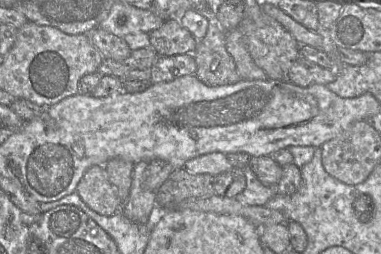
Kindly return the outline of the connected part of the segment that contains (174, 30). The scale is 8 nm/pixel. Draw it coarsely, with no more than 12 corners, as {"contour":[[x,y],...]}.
{"contour":[[177,20],[149,35],[159,56],[194,54],[199,42]]}

